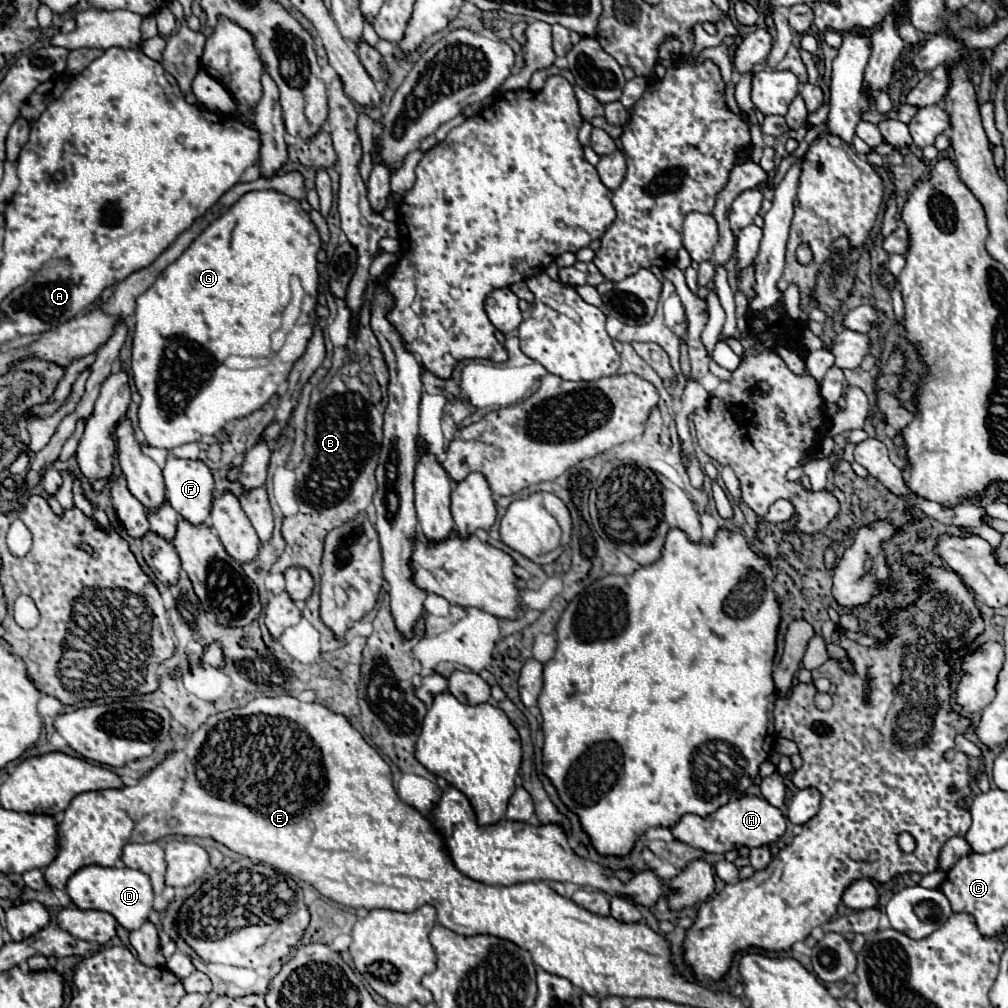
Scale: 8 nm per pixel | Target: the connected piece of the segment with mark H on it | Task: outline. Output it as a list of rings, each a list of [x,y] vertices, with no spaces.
[[[738,797],[734,801],[728,801],[724,807],[720,807],[706,819],[694,813],[686,813],[674,827],[670,827],[670,831],[678,841],[704,853],[726,853],[734,847],[740,849],[744,845],[746,847],[772,845],[786,831],[786,819],[782,811],[770,805],[764,797]]]

